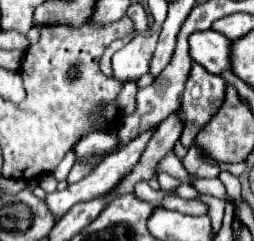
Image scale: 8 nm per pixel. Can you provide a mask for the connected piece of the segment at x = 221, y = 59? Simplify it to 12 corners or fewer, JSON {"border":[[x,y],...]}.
{"border":[[212,29],[188,39],[192,61],[208,73],[230,67],[230,39]]}

